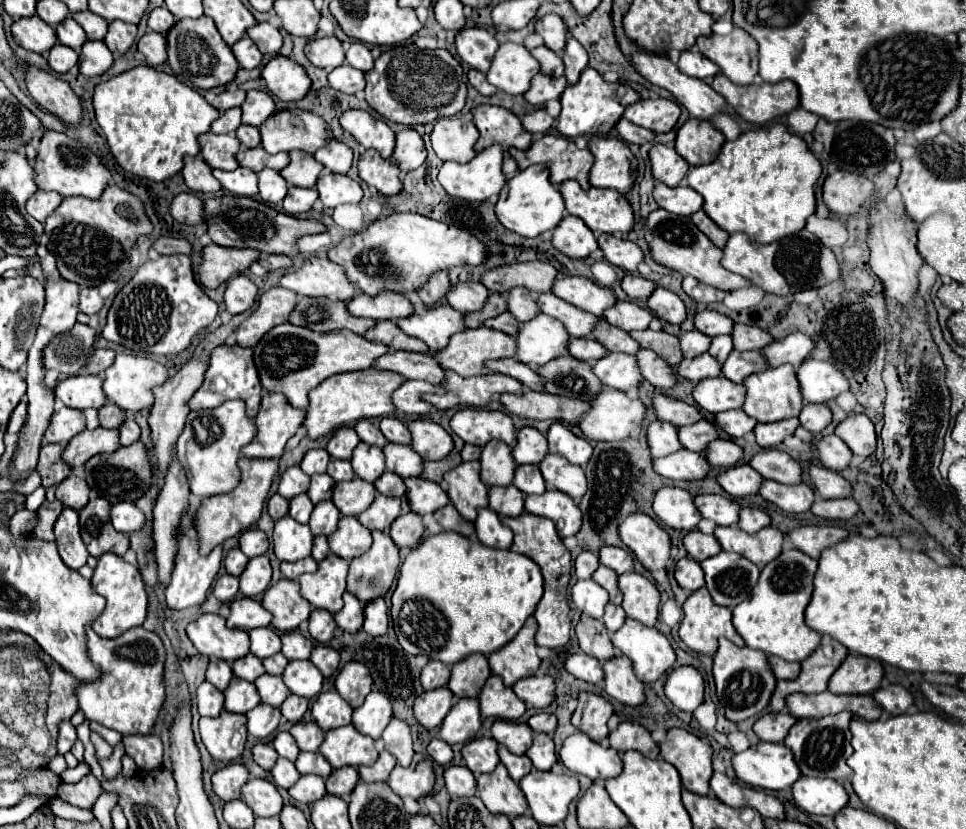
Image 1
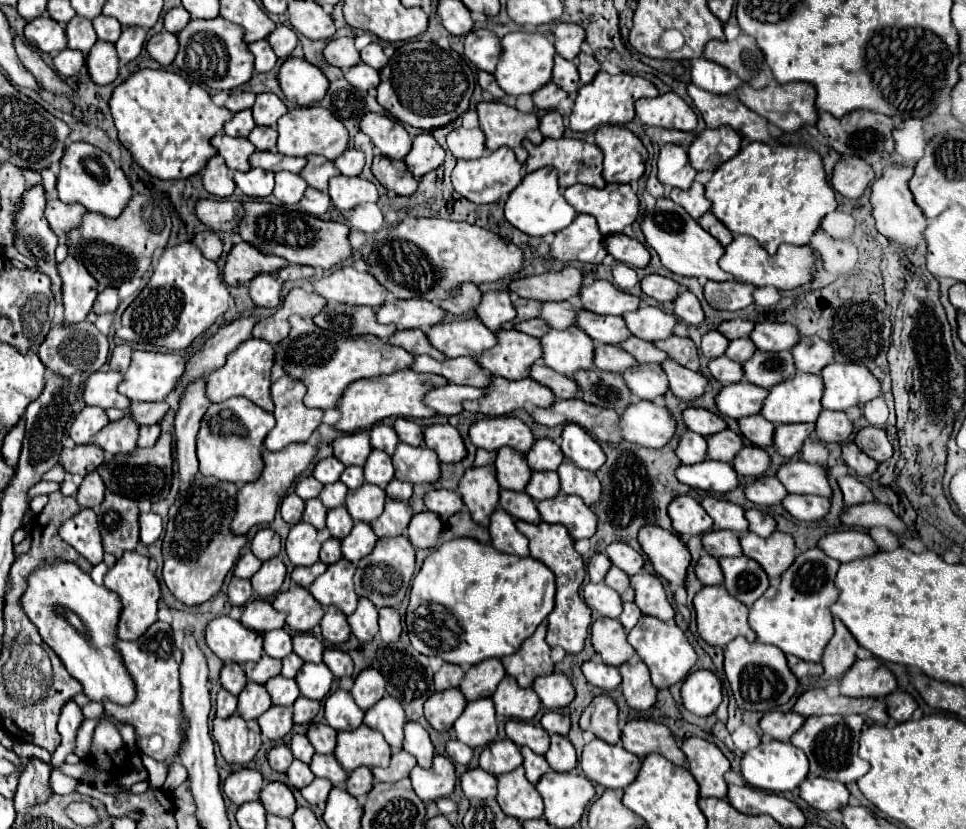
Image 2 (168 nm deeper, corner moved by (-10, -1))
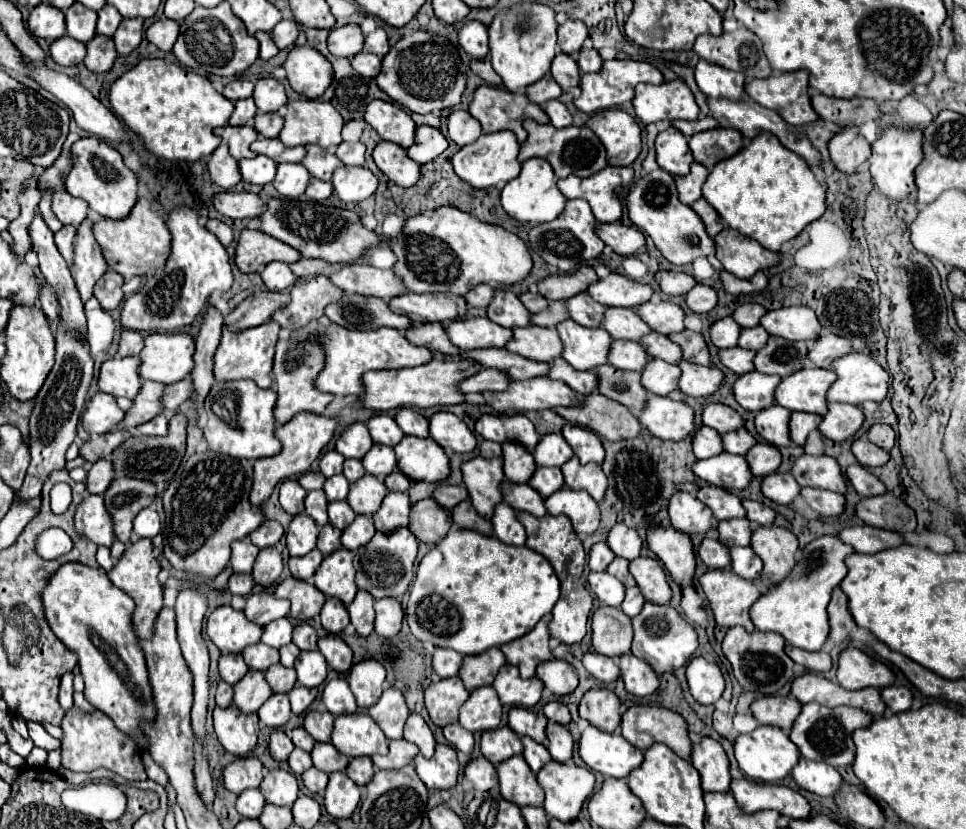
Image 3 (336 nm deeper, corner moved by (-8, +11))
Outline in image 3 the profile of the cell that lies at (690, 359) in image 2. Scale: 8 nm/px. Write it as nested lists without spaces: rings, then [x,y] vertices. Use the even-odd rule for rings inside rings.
[[[683,330],[679,334],[671,334],[669,336],[675,344],[681,346],[683,350],[683,358],[687,362],[693,362],[693,364],[711,364],[711,356],[709,356],[709,348],[707,348],[707,342],[703,338],[703,334],[697,334],[697,332],[691,332],[691,330]]]

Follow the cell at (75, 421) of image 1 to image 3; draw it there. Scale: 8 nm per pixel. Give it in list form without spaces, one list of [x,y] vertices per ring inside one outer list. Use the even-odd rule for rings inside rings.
[[[105,392],[95,394],[83,412],[83,426],[89,434],[105,434],[125,418],[125,410],[117,406],[115,396]]]

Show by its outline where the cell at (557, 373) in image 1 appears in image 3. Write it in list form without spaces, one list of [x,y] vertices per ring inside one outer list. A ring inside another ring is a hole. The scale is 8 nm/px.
[[[611,364],[597,368],[597,374],[599,374],[599,394],[621,402],[629,410],[635,410],[637,416],[641,414],[647,400],[647,390],[641,384],[641,374],[625,372],[613,368]]]

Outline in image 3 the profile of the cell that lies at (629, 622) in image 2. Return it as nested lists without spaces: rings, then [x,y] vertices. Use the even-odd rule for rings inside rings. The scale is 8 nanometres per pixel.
[[[635,586],[635,588],[627,588],[627,592],[625,592],[625,600],[623,600],[623,604],[621,604],[621,610],[627,614],[627,616],[637,616],[639,612],[641,612],[641,608],[643,608],[643,604],[645,604],[645,598],[643,598],[643,594],[639,592],[639,588]]]

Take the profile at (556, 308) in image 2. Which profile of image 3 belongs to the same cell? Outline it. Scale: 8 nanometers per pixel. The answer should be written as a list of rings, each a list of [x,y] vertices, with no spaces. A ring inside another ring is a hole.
[[[581,292],[573,298],[569,298],[565,304],[569,308],[571,318],[577,324],[587,326],[587,328],[601,328],[601,320],[603,320],[603,314],[605,314],[607,306],[595,302],[587,292]]]

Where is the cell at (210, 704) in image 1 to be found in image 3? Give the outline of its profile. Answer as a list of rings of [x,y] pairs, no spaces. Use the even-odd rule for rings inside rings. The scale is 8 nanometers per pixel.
[[[221,680],[221,682],[217,684],[217,696],[215,696],[215,702],[217,702],[219,708],[231,706],[231,702],[233,702],[233,686]]]

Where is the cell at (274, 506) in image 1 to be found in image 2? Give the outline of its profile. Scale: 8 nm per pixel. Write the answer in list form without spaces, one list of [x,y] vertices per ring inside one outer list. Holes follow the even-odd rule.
[[[289,494],[283,502],[281,502],[281,516],[287,524],[297,524],[301,520],[301,514],[305,510],[305,502],[297,496],[297,494]]]

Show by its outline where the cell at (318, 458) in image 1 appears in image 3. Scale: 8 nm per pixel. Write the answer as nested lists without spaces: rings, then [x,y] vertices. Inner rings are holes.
[[[329,450],[329,452],[321,458],[319,468],[321,468],[321,472],[329,478],[329,476],[333,476],[333,474],[341,474],[341,472],[343,472],[343,462],[345,462],[345,458],[343,458],[339,452]]]

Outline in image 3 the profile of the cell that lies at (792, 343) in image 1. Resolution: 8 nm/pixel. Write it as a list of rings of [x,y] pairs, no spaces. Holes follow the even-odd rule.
[[[823,334],[817,342],[809,342],[809,360],[819,368],[831,368],[833,360],[853,352],[849,338],[837,334]]]

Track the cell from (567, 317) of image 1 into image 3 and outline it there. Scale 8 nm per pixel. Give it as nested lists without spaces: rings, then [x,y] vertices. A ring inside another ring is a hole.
[[[607,308],[603,328],[611,334],[613,340],[633,340],[639,342],[651,330],[631,308]]]

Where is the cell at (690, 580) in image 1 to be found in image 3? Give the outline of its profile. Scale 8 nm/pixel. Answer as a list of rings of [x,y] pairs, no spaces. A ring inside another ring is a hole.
[[[705,538],[699,546],[699,556],[709,568],[727,568],[729,566],[729,548],[719,540]]]

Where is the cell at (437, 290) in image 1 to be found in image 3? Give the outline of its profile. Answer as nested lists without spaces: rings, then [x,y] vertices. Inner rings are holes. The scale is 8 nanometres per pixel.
[[[479,284],[477,288],[469,290],[465,300],[469,306],[475,306],[475,308],[487,308],[493,300],[493,294],[495,294],[495,288],[491,288],[489,284]]]

